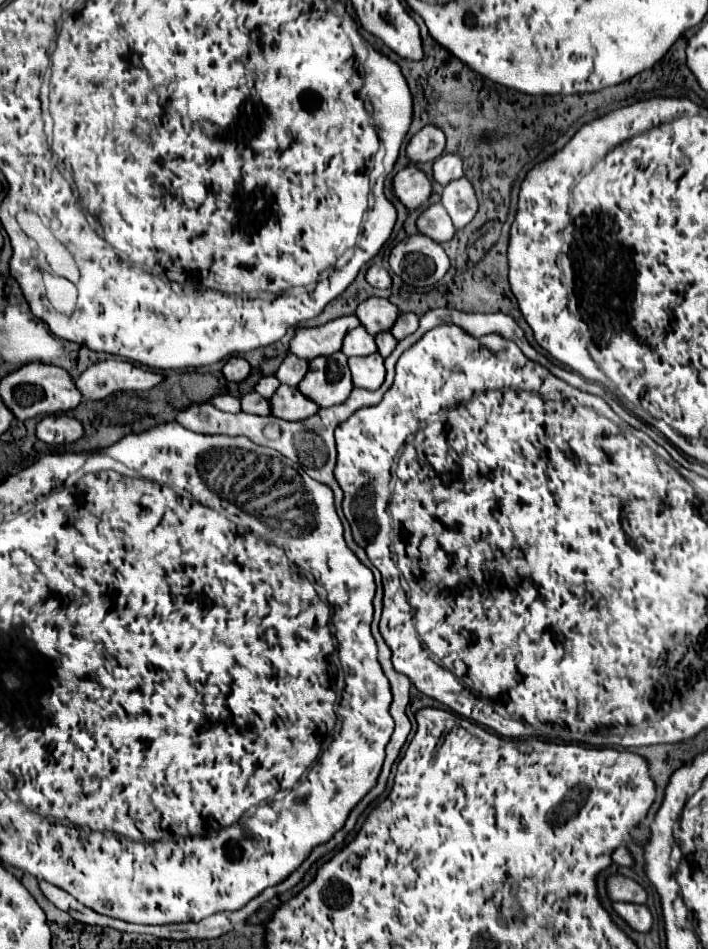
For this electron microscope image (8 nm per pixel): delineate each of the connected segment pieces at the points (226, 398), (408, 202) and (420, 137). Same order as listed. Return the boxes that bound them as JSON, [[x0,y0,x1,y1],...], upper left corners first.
[[209,395,241,413],[393,165,431,211],[407,125,445,163]]

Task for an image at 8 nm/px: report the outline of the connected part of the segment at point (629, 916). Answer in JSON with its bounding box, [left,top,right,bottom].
[613,903,653,931]

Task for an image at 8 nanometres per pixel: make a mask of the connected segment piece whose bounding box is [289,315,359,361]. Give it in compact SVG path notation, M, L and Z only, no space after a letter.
M347 315L347 317L333 319L321 327L297 329L295 337L291 339L289 353L305 361L311 361L321 355L333 355L341 349L341 343L347 331L355 329L357 325L359 325L359 319L355 315Z

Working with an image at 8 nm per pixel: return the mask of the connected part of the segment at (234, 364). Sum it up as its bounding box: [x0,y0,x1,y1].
[223,357,251,381]

